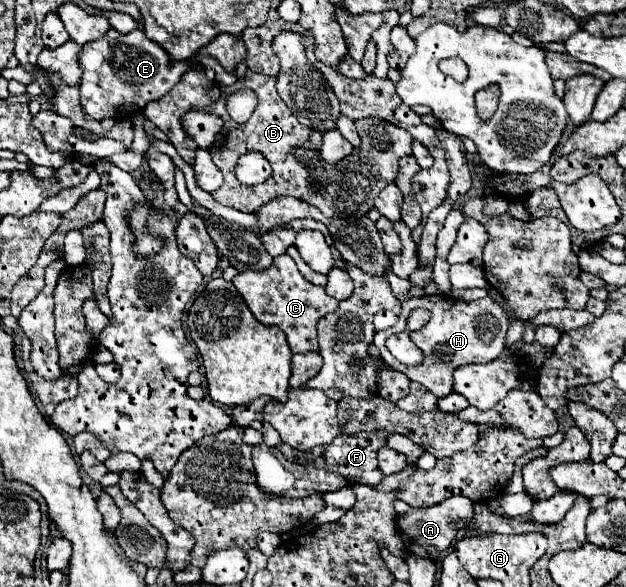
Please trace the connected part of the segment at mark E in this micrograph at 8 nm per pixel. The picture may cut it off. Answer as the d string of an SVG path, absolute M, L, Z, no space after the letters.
M109 29L103 39L97 39L93 43L83 45L79 53L79 65L83 69L81 77L81 107L91 119L123 119L131 117L137 109L143 109L147 101L161 99L165 93L169 93L181 79L183 73L187 73L191 67L187 67L187 61L171 61L167 51L145 37L141 29L131 33L119 33L115 29Z

